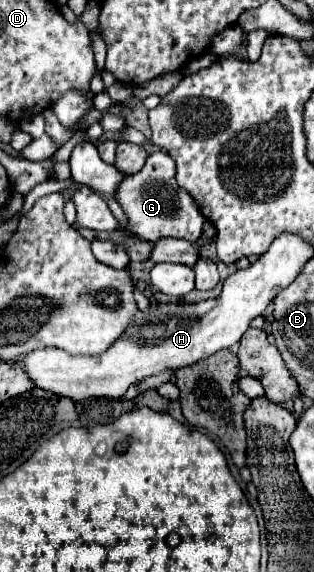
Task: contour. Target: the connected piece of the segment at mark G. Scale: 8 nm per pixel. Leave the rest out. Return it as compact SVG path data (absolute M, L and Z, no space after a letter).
M163 151L149 155L145 167L139 173L123 177L123 183L119 183L115 189L115 201L127 203L127 233L139 241L157 243L159 239L173 237L195 243L203 231L205 217L201 215L195 199L191 199L191 195L177 185L175 161Z

